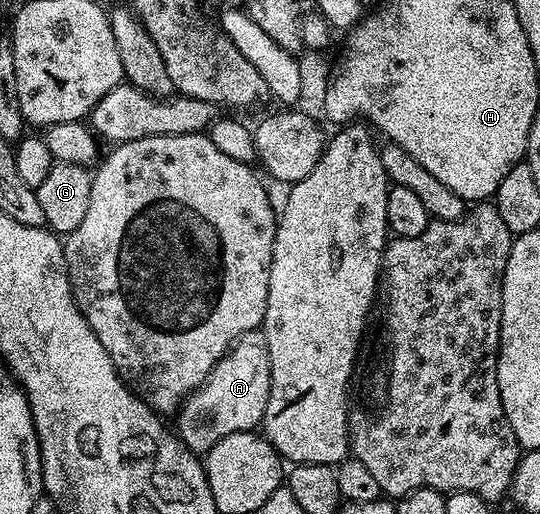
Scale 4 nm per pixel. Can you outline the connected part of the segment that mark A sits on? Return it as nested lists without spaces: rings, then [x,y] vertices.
[[[264,330],[248,331],[245,335],[240,335],[234,341],[229,352],[221,358],[211,369],[211,373],[205,382],[197,390],[192,391],[181,404],[176,412],[177,427],[175,434],[190,451],[194,453],[206,453],[217,441],[223,437],[230,436],[231,433],[240,431],[252,431],[262,426],[265,410],[267,409],[267,397],[271,389],[271,353],[267,353],[267,337]]]

